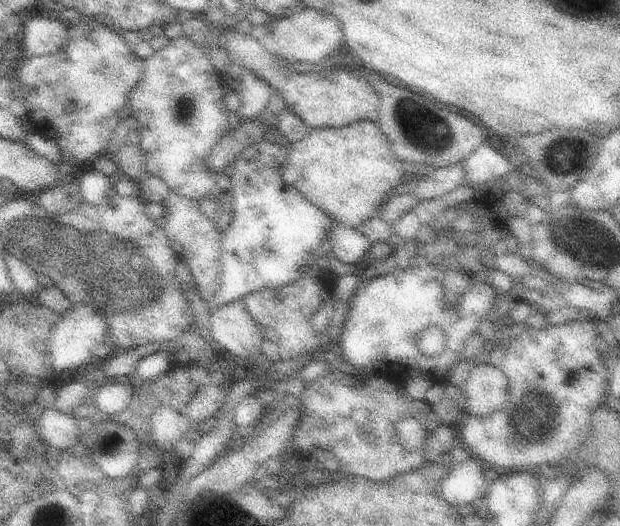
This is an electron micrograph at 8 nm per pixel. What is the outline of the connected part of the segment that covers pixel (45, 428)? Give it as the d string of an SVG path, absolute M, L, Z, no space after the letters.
M44 402L40 406L42 408L36 418L36 428L42 442L58 448L60 452L72 450L80 442L80 430L74 418L54 406L44 406Z

